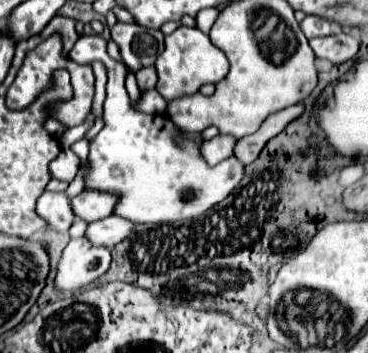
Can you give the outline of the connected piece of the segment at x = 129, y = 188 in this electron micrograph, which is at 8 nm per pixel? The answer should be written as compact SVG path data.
M90 35L80 37L68 56L78 64L91 64L91 61L104 61L104 65L106 65L106 69L108 69L108 87L106 87L106 93L108 93L108 95L106 95L106 101L104 101L104 123L106 123L106 125L104 125L104 129L94 137L94 141L92 141L92 145L90 145L90 155L88 155L88 159L90 159L90 169L88 169L88 175L86 175L86 189L108 189L110 193L122 193L122 201L118 201L118 209L114 211L116 215L126 217L126 219L132 219L132 221L136 221L136 223L172 223L172 221L182 221L182 219L198 219L198 217L206 215L210 209L214 209L214 203L218 203L218 201L210 201L210 199L208 199L208 189L224 189L224 191L230 189L230 191L228 191L228 195L230 195L230 193L240 185L240 181L242 181L242 177L244 177L244 163L242 163L242 161L238 161L236 157L228 157L228 159L222 161L220 165L210 167L210 165L204 161L202 153L200 153L200 145L202 145L202 135L200 135L200 133L184 133L184 131L180 131L180 129L172 123L172 119L168 119L168 115L146 115L146 113L138 113L138 111L134 111L134 109L130 107L130 103L128 103L128 93L126 93L126 87L124 87L124 79L126 79L126 71L128 71L128 69L126 69L124 63L112 61L112 59L108 57L108 53L106 53L106 41L104 41L102 37L90 37Z

